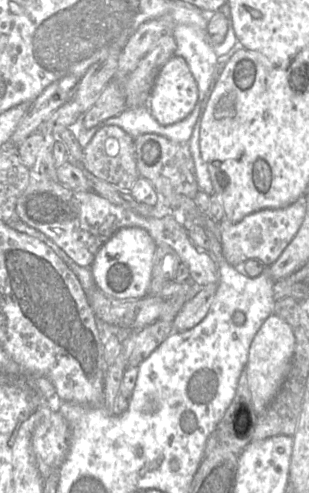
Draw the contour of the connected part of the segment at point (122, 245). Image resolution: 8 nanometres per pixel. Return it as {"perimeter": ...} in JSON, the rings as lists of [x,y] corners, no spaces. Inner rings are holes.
{"perimeter":[[[143,228],[118,230],[96,253],[90,268],[96,285],[107,295],[118,299],[136,299],[148,295],[157,244]]]}

